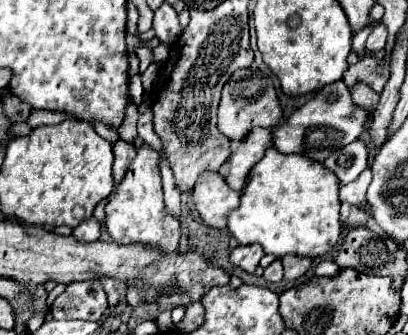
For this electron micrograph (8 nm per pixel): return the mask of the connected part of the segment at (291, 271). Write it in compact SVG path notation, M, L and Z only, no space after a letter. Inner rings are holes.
M283 256L281 262L285 268L285 280L295 280L303 276L311 266L311 258L299 258L299 256Z

